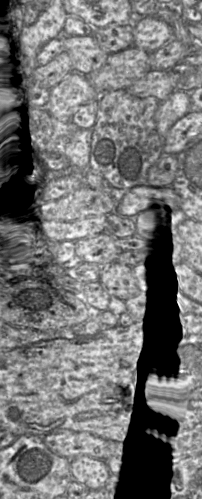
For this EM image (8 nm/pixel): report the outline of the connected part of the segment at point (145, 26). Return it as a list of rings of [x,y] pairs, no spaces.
[[[143,16],[134,19],[132,33],[132,46],[148,53],[161,48],[173,39],[173,34],[168,24],[155,16]]]

